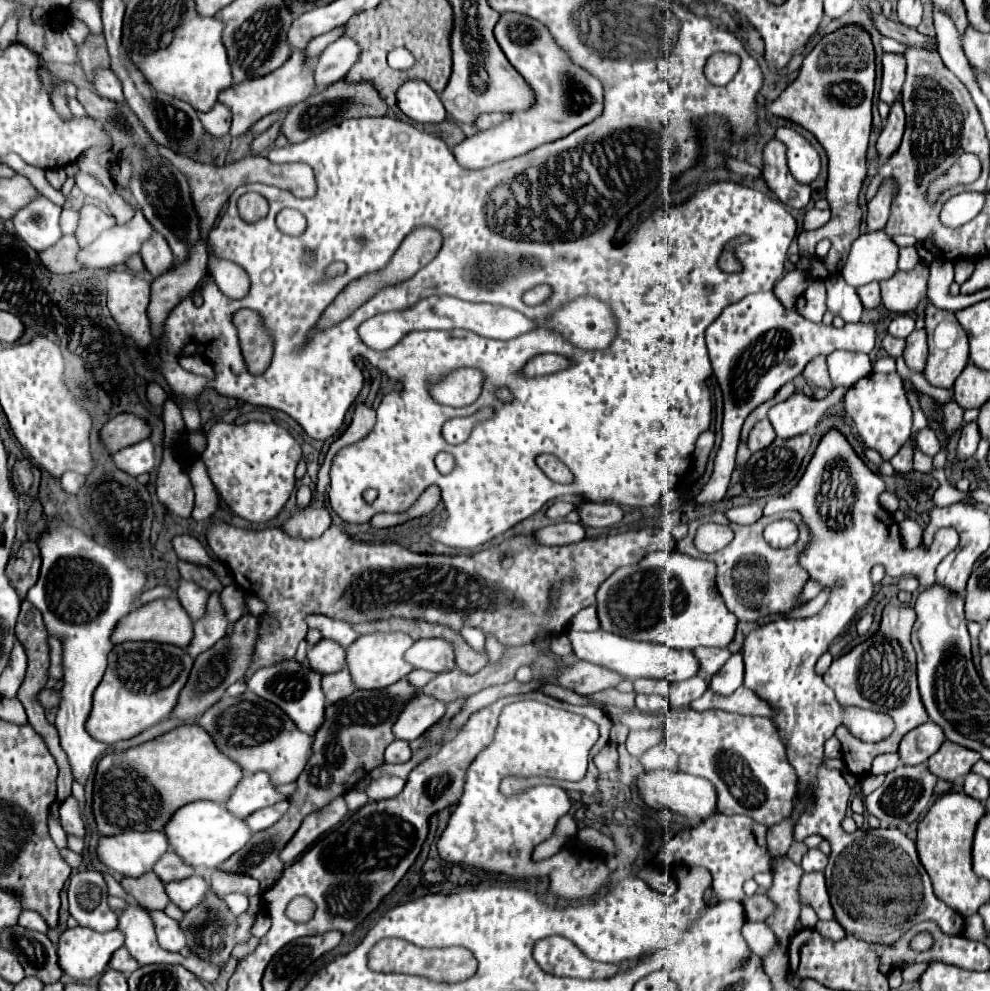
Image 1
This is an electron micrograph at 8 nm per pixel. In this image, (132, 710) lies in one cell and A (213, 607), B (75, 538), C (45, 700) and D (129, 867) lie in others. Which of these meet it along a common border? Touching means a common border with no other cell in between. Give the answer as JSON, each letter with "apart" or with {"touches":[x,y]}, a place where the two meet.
{"A":{"touches":[189,653]},"B":{"touches":[92,702]},"C":"apart","D":"apart"}

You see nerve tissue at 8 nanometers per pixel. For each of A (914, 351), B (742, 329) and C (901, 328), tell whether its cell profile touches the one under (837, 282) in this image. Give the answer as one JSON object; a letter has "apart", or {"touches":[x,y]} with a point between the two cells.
{"A":"apart","B":{"touches":[853,322]},"C":"apart"}

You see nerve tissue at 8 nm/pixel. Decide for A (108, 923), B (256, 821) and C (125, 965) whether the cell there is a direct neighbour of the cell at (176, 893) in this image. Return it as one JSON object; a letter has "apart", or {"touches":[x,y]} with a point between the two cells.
{"A":"apart","B":"apart","C":"apart"}

